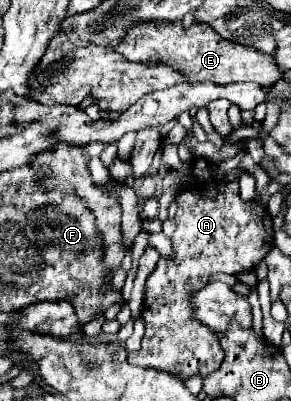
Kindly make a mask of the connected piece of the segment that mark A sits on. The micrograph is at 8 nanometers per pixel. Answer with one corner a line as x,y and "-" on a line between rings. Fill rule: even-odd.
197,179
183,181
175,201
177,231
171,237
175,259
159,259
157,269
147,279
147,297
141,315
145,321
145,337
141,349
129,353
129,363
167,371
179,379
191,375
207,377
219,369
223,351
217,333
209,331
209,327
201,327
201,323
193,319
189,295
201,291
217,271
237,275
263,261
273,247
273,219
259,201
243,201
237,183
223,185
215,197
207,197

